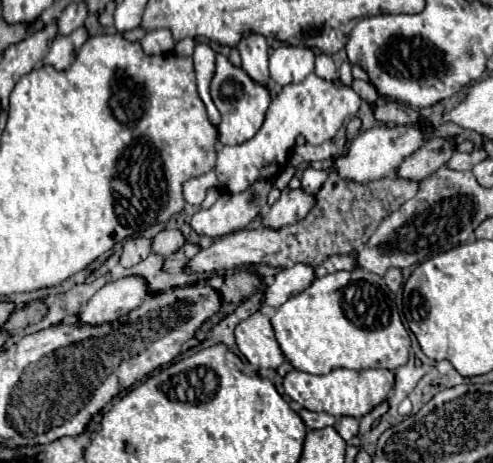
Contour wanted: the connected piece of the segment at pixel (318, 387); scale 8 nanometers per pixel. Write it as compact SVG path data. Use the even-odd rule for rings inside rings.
M292 370L284 378L284 392L298 402L302 408L312 410L312 412L326 412L336 418L340 416L352 416L352 418L362 418L366 416L374 406L386 400L388 392L394 386L394 374L390 370L332 370L330 374L324 376L314 376L306 374L300 370Z

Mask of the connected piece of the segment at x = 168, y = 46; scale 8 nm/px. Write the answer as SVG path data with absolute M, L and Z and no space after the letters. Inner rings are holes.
M160 28L160 30L152 30L148 32L142 40L142 50L144 54L168 54L172 52L174 48L174 40L172 40L172 34L166 30L166 28Z

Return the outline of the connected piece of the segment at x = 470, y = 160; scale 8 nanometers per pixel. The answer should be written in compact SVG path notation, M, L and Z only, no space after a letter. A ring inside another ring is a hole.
M454 152L452 158L448 160L448 168L450 170L470 170L472 166L474 166L474 156L472 154Z

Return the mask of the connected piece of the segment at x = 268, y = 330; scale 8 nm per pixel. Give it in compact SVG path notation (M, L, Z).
M262 312L252 314L236 326L236 344L252 366L278 368L286 360L274 338L272 324Z

